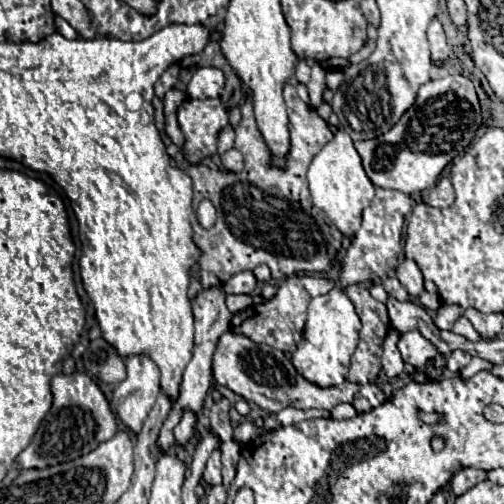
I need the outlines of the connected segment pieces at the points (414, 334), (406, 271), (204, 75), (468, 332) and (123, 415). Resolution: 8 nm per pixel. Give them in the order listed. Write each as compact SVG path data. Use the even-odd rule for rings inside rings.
M411 330L411 332L401 334L399 352L401 352L401 356L403 356L405 362L409 362L409 364L421 368L421 366L425 366L431 358L435 358L437 348L435 348L425 336L421 336L421 332ZM405 340L407 340L407 344L405 344Z
M405 260L397 266L397 278L409 292L411 300L415 300L423 292L423 274L413 260Z
M197 68L189 80L187 94L191 98L217 98L223 92L223 72L219 68Z
M461 316L458 321L455 322L453 331L456 334L462 335L465 338L469 338L469 340L473 340L473 342L477 342L481 336L477 334L477 330L471 326L471 322L465 316Z
M129 356L125 360L127 378L113 390L113 410L127 428L139 434L143 420L153 408L159 388L159 368L147 356Z

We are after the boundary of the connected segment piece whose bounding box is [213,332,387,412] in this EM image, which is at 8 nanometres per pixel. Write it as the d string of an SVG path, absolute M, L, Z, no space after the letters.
M225 332L219 338L217 350L213 354L213 378L217 384L231 388L235 394L243 396L249 402L255 402L259 408L265 408L269 412L279 412L287 406L331 410L341 402L353 404L357 412L367 412L387 400L387 396L375 384L345 382L341 386L319 388L303 380L303 376L299 376L299 372L293 368L289 356L281 350L275 350L267 344L255 344L247 336L239 336L233 332Z

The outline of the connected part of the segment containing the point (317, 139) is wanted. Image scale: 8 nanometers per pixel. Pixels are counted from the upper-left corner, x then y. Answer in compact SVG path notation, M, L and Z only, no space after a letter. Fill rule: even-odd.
M291 84L285 86L283 96L289 110L291 132L287 170L271 166L267 146L255 124L251 100L241 106L243 118L235 128L235 148L245 158L243 170L227 172L207 164L191 164L185 170L193 180L193 208L197 208L203 198L209 198L217 208L217 222L213 228L205 230L197 222L191 222L195 244L199 244L203 252L199 258L199 280L203 288L223 286L233 274L253 270L259 264L269 266L273 280L289 278L301 270L327 272L335 264L343 234L327 224L323 212L313 206L305 176L311 160L333 136L325 120L297 96Z

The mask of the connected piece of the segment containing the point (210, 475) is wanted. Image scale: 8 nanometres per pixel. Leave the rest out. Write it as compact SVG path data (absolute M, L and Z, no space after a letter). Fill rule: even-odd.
M213 450L209 460L207 460L207 466L205 466L205 472L203 472L203 480L211 486L215 484L221 484L221 452L219 450Z

